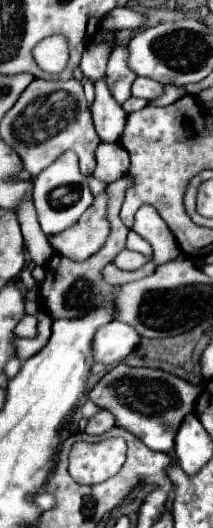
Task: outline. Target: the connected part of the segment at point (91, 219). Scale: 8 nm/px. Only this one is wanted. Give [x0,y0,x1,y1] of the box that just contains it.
[49,193,109,261]

